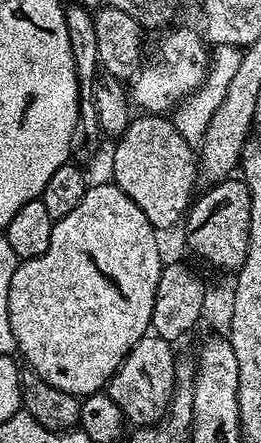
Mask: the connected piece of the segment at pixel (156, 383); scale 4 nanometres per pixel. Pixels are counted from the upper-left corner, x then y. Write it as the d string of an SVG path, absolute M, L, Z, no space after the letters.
M142 337L112 375L108 386L110 398L114 400L116 407L120 407L123 418L129 424L131 421L131 426L156 425L165 417L176 384L174 349L175 346L163 337Z

